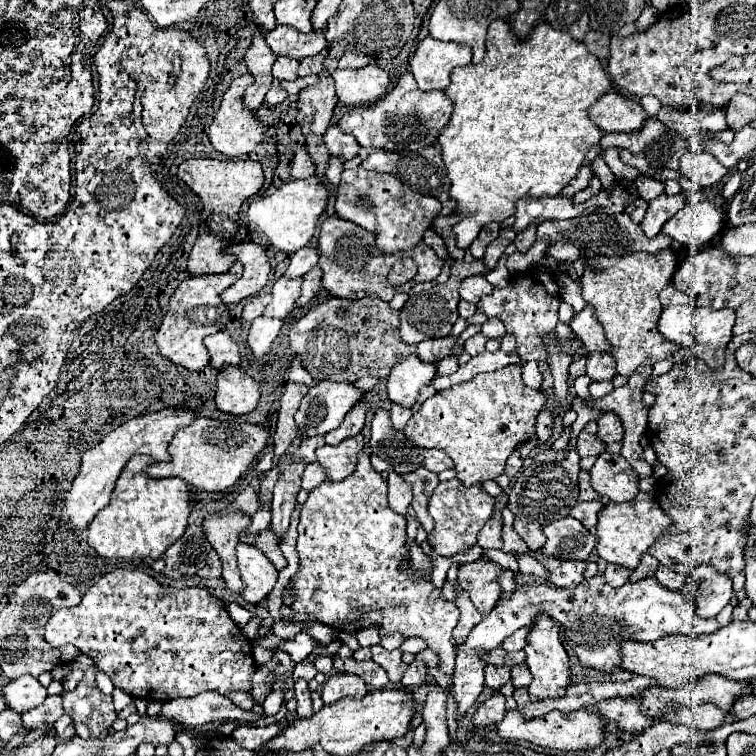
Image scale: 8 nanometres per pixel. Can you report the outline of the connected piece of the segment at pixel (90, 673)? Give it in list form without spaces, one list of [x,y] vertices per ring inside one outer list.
[[[89,667],[83,681],[73,691],[63,693],[65,711],[73,717],[75,731],[81,739],[103,739],[107,735],[107,729],[117,719],[117,713],[113,709],[113,697],[103,695],[97,689],[95,675],[97,669]]]

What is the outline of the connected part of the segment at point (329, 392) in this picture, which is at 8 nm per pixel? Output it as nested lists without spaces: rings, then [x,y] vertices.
[[[319,381],[309,389],[295,415],[305,437],[325,435],[341,425],[341,419],[363,399],[363,391],[351,383]]]

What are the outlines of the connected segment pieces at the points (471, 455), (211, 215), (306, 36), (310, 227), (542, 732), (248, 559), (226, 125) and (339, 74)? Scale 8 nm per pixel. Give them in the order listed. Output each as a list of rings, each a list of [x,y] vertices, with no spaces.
[[[507,365],[493,373],[481,373],[475,379],[437,391],[407,421],[403,433],[407,439],[427,449],[445,451],[457,471],[457,479],[469,487],[505,473],[507,457],[535,435],[537,413],[547,403],[547,393],[531,389],[521,379],[521,365]]]
[[[189,159],[177,169],[177,177],[201,199],[205,205],[201,213],[201,227],[197,243],[189,255],[187,269],[191,275],[217,275],[225,273],[235,263],[235,255],[225,253],[233,243],[247,239],[247,227],[239,221],[241,205],[263,187],[263,169],[257,161],[215,161],[215,159]]]
[[[277,25],[273,31],[267,31],[265,41],[275,55],[293,57],[297,61],[305,57],[313,57],[329,45],[325,39],[325,31],[299,33],[297,29],[287,25]]]
[[[317,175],[309,179],[291,179],[289,183],[281,185],[273,195],[251,203],[251,221],[263,231],[263,235],[275,249],[295,253],[297,249],[309,245],[317,221],[327,207],[327,201],[329,189]]]
[[[579,709],[573,713],[559,713],[551,711],[545,717],[523,721],[519,711],[509,711],[501,723],[497,723],[497,735],[503,739],[523,739],[531,741],[545,749],[557,749],[557,751],[583,751],[583,749],[595,749],[605,741],[605,719],[599,713],[593,713],[589,709]]]
[[[237,545],[239,557],[239,571],[241,579],[245,581],[243,599],[251,605],[257,605],[261,599],[269,595],[277,581],[277,569],[269,563],[269,559],[253,545]]]
[[[241,75],[237,77],[229,89],[225,91],[223,95],[223,101],[221,101],[221,107],[207,131],[209,135],[209,141],[211,145],[215,147],[217,153],[225,155],[225,157],[243,157],[243,155],[249,155],[261,141],[263,141],[263,135],[265,135],[265,127],[263,123],[257,119],[257,113],[249,111],[245,105],[243,105],[243,93],[245,89],[253,83],[253,75]]]
[[[377,65],[333,71],[341,105],[371,105],[387,93],[389,73]]]

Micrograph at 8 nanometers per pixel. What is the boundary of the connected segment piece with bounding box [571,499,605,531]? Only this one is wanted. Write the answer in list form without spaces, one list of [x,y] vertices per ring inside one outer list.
[[[597,499],[597,501],[589,501],[589,503],[579,501],[579,503],[573,507],[571,515],[573,515],[575,519],[579,519],[589,531],[593,531],[595,525],[597,525],[597,515],[599,515],[599,511],[601,511],[603,507],[605,507],[605,503],[603,503],[601,499]]]

